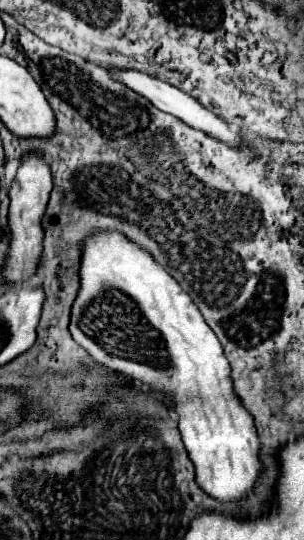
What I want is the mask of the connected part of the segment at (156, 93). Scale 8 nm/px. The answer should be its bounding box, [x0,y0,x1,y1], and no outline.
[109,68,243,148]

